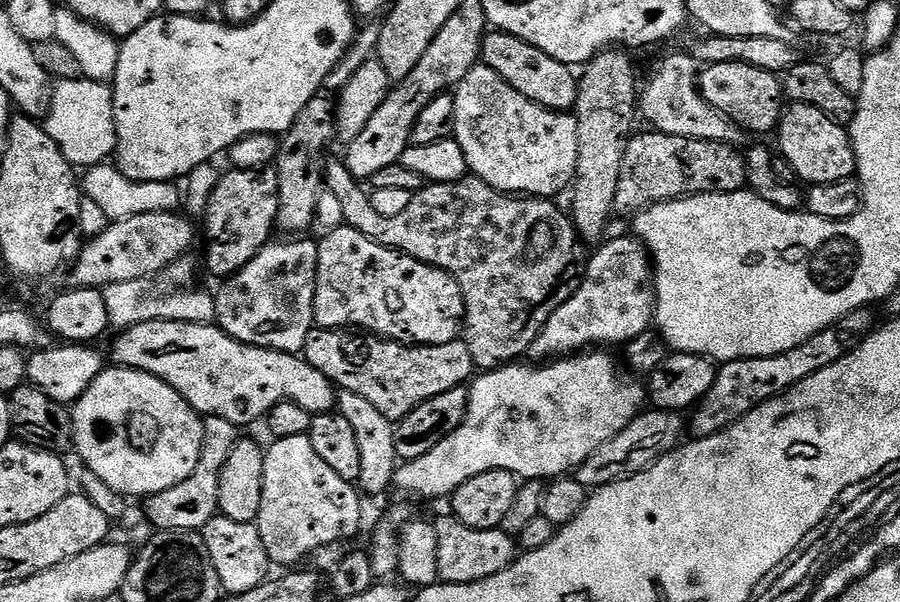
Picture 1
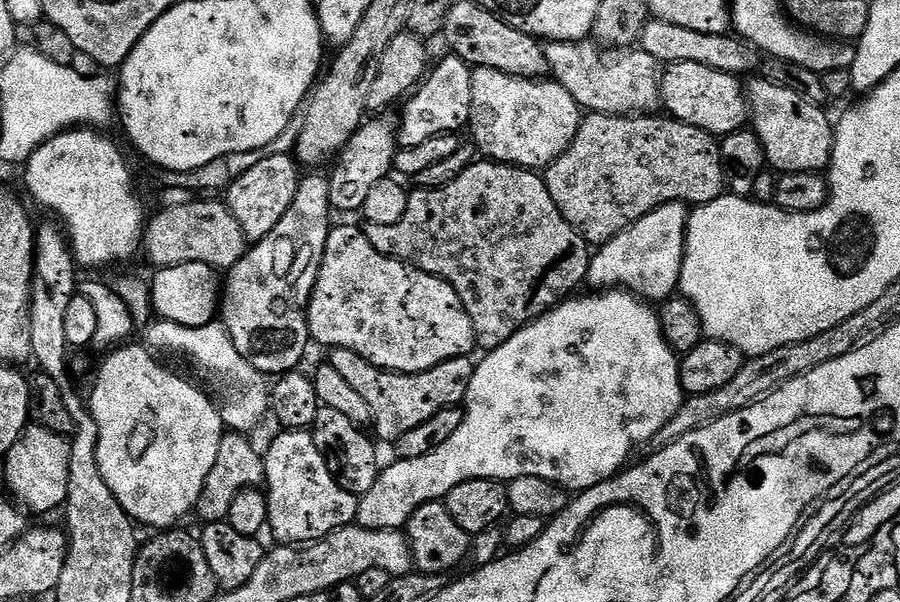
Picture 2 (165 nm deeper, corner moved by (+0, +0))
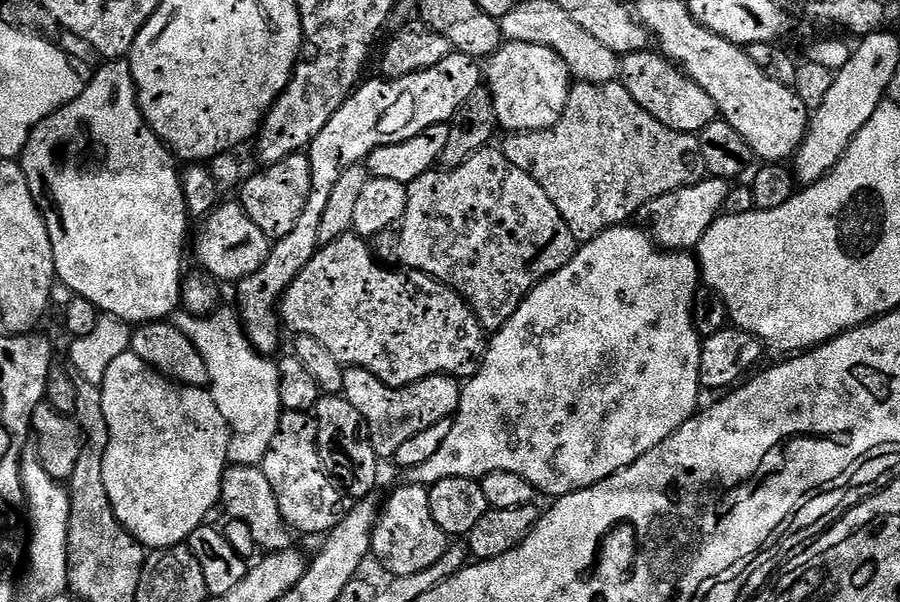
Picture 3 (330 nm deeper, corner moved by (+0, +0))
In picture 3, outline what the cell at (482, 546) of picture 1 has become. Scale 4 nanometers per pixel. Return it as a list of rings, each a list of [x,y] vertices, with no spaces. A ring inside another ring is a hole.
[[[404,482],[388,496],[376,517],[376,525],[372,528],[371,555],[388,571],[389,577],[418,574],[418,570],[427,570],[434,566],[438,558],[448,548],[450,537],[434,522],[434,514],[430,514],[430,498],[428,488],[423,484]]]

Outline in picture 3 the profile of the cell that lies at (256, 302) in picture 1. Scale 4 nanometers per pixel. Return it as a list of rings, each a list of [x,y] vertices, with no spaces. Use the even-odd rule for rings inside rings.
[[[453,51],[451,56],[438,62],[438,66],[434,66],[430,70],[422,70],[418,74],[410,74],[406,78],[397,80],[365,79],[348,97],[346,103],[336,111],[334,118],[330,118],[330,122],[326,122],[322,134],[318,134],[318,138],[314,138],[314,142],[306,150],[312,170],[312,190],[298,214],[298,226],[294,226],[294,230],[290,234],[279,237],[272,245],[272,254],[264,268],[250,274],[250,278],[239,281],[238,287],[235,289],[235,291],[237,290],[235,307],[238,309],[240,322],[244,326],[244,333],[248,335],[248,340],[263,356],[275,357],[277,355],[275,352],[280,348],[280,332],[282,333],[280,300],[284,296],[284,291],[294,282],[296,275],[309,264],[316,251],[322,246],[318,238],[318,229],[322,227],[322,213],[326,211],[326,206],[330,202],[330,194],[334,191],[334,184],[338,182],[338,178],[342,178],[342,174],[350,166],[364,164],[368,156],[382,146],[406,142],[410,138],[430,130],[430,126],[448,124],[452,117],[464,107],[466,98],[470,98],[470,94],[474,94],[474,90],[481,87],[482,68],[481,65],[479,68],[476,64],[479,63],[473,57],[463,56],[462,53]]]

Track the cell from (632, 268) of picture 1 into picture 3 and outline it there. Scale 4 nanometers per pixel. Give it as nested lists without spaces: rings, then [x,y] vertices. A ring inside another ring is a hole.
[[[706,178],[694,186],[686,186],[682,190],[674,190],[670,194],[662,194],[662,198],[654,198],[646,205],[642,213],[643,219],[648,219],[646,223],[647,231],[659,247],[666,252],[688,252],[699,245],[700,240],[710,230],[710,226],[725,211],[724,199],[728,196],[729,181]]]

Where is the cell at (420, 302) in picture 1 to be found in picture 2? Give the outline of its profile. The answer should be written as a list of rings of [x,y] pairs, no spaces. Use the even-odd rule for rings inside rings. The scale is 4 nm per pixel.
[[[339,224],[329,231],[322,266],[318,270],[318,282],[308,303],[308,334],[315,343],[317,340],[325,344],[328,350],[354,350],[374,366],[402,374],[418,374],[450,358],[473,355],[472,347],[475,349],[478,344],[476,331],[454,286],[440,276],[423,272],[415,264],[374,250],[370,238],[366,238],[359,227]]]

